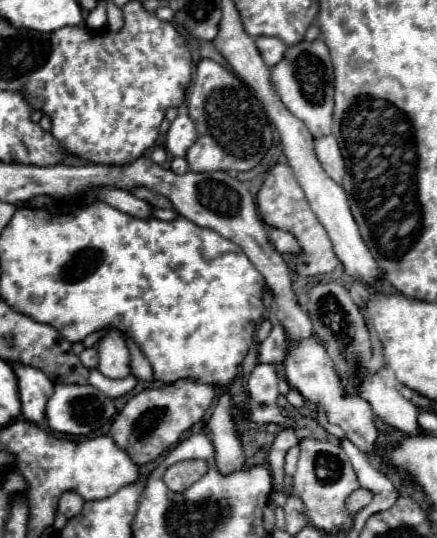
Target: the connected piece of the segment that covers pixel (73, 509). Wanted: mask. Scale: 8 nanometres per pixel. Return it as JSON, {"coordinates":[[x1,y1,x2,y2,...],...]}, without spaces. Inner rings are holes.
{"coordinates":[[64,493,62,499,60,499,60,505,58,505,58,511,70,519,70,517,76,517,80,511,82,511,82,505,84,505,84,499,78,495,78,493]]}

